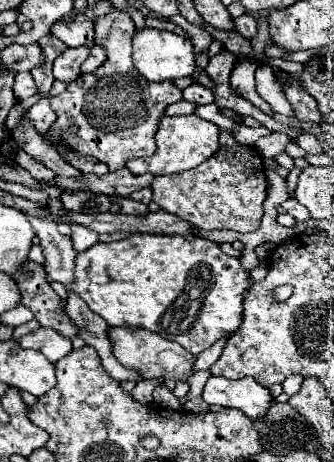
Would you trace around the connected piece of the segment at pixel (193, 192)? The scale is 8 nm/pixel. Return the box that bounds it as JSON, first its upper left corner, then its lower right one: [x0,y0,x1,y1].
[151,132,267,232]

